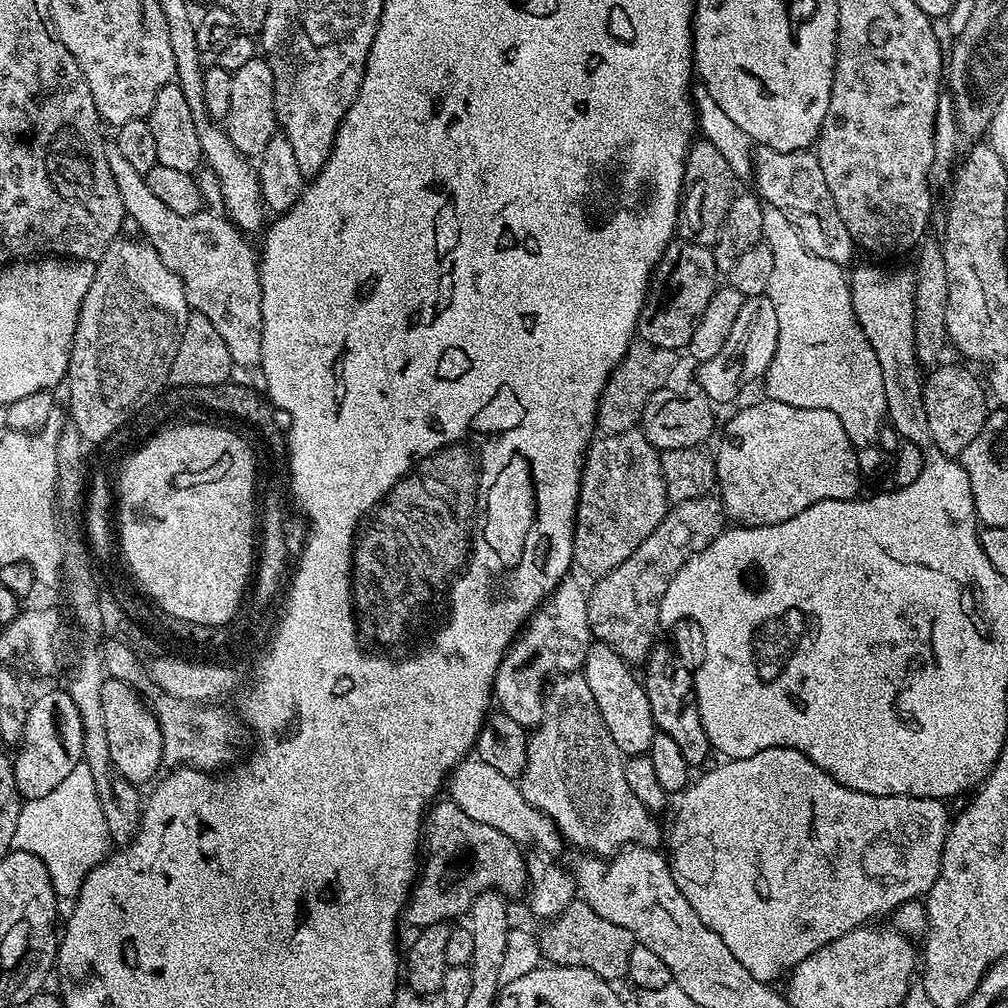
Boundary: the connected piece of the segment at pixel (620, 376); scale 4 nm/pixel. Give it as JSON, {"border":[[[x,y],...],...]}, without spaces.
{"border":[[[639,338],[633,339],[622,362],[618,362],[602,390],[596,407],[595,431],[600,436],[613,436],[637,427],[646,402],[650,402],[650,394],[654,394],[654,390],[664,387],[673,379],[672,371],[676,368],[676,356],[677,353],[666,346],[654,346]]]}

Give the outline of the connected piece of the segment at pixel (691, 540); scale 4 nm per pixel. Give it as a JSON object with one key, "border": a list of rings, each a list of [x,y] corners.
{"border":[[[709,494],[693,500],[681,500],[673,503],[669,507],[668,513],[662,518],[662,522],[658,522],[654,534],[650,534],[650,538],[646,538],[646,542],[642,542],[642,546],[638,546],[638,550],[634,550],[634,554],[630,554],[630,558],[626,558],[626,562],[622,562],[622,566],[614,566],[614,570],[610,570],[610,574],[599,577],[593,583],[596,585],[590,588],[588,617],[593,637],[599,643],[614,649],[627,664],[643,665],[654,643],[652,635],[655,634],[656,628],[661,627],[660,607],[662,598],[666,594],[666,586],[670,586],[674,574],[678,574],[680,567],[690,557],[701,552],[706,546],[710,546],[710,542],[714,542],[714,538],[718,538],[725,531],[724,504],[719,495]]]}

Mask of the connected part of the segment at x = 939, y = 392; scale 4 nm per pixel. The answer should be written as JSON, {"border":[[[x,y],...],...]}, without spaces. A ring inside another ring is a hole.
{"border":[[[941,362],[929,372],[932,373],[923,377],[923,388],[931,437],[942,454],[956,458],[962,450],[966,450],[966,446],[970,446],[970,442],[974,442],[974,438],[985,431],[990,400],[981,377],[979,380],[970,369],[960,364]]]}

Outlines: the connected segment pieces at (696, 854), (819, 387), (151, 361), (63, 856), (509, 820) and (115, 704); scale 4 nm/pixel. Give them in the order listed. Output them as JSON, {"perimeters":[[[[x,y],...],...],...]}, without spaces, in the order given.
{"perimeters":[[[[771,748],[750,754],[750,758],[725,759],[720,763],[724,764],[701,771],[697,775],[701,776],[697,780],[695,777],[679,797],[680,809],[672,824],[672,853],[669,851],[666,859],[678,890],[686,894],[686,902],[694,906],[698,918],[702,918],[702,922],[706,922],[706,926],[710,926],[710,930],[714,930],[714,934],[726,942],[730,954],[734,954],[734,958],[738,958],[738,962],[742,962],[742,966],[746,966],[754,978],[776,982],[780,975],[783,977],[791,973],[803,960],[810,958],[814,950],[826,946],[831,940],[842,938],[842,934],[850,930],[875,921],[872,919],[879,912],[892,914],[906,902],[927,897],[928,891],[934,886],[942,862],[944,839],[950,827],[950,812],[948,816],[944,809],[945,801],[917,796],[875,796],[850,790],[828,772],[822,771],[809,756],[793,748]]],[[[777,208],[764,209],[762,240],[770,246],[770,254],[774,254],[774,270],[770,274],[770,286],[766,294],[770,302],[774,302],[776,315],[776,349],[762,377],[763,395],[770,400],[786,402],[786,406],[830,410],[830,414],[838,414],[838,422],[842,422],[850,442],[858,450],[875,445],[880,429],[886,424],[886,392],[878,357],[852,309],[849,277],[845,269],[830,262],[830,258],[818,258],[818,254],[810,252],[790,218],[786,218],[786,214]]],[[[118,238],[114,243],[111,244],[110,247],[106,250],[106,254],[103,258],[101,258],[96,264],[96,277],[94,278],[94,282],[90,282],[90,290],[86,290],[86,298],[82,302],[82,310],[80,311],[80,317],[78,318],[78,326],[76,327],[76,337],[74,338],[74,342],[72,343],[72,356],[68,360],[68,375],[66,377],[66,385],[68,384],[68,408],[67,411],[70,413],[72,411],[72,416],[74,419],[74,426],[80,431],[80,437],[85,440],[89,445],[94,444],[94,446],[100,446],[104,440],[110,438],[115,431],[118,431],[120,428],[125,427],[136,416],[137,413],[143,411],[147,404],[151,403],[157,397],[164,392],[166,385],[168,384],[168,375],[170,374],[170,362],[174,362],[174,354],[178,354],[178,342],[182,342],[182,334],[186,330],[186,322],[188,321],[190,315],[190,309],[188,303],[186,302],[186,294],[184,293],[184,287],[182,286],[182,282],[178,278],[178,274],[174,274],[174,270],[170,270],[166,266],[166,262],[162,262],[158,258],[158,254],[152,248],[152,245],[145,242],[143,239],[137,238],[137,240],[124,240],[125,238]]],[[[81,762],[55,790],[50,790],[50,794],[21,803],[12,847],[17,852],[42,858],[57,897],[80,895],[84,879],[110,852],[106,818],[102,818],[102,806],[94,790],[94,778],[90,778],[90,766]]],[[[466,758],[458,767],[452,769],[446,788],[447,791],[450,790],[449,799],[459,805],[464,814],[476,822],[493,826],[521,846],[532,844],[544,851],[541,853],[552,856],[552,853],[559,850],[560,844],[562,845],[562,837],[556,824],[548,815],[526,802],[519,783],[478,758]]],[[[105,679],[102,686],[102,706],[106,717],[106,735],[110,741],[110,758],[114,762],[114,766],[118,766],[118,774],[122,774],[122,778],[126,778],[131,784],[144,786],[147,780],[155,781],[157,779],[156,771],[164,764],[162,730],[156,721],[155,712],[136,691],[137,689],[133,685],[121,680]]]]}

